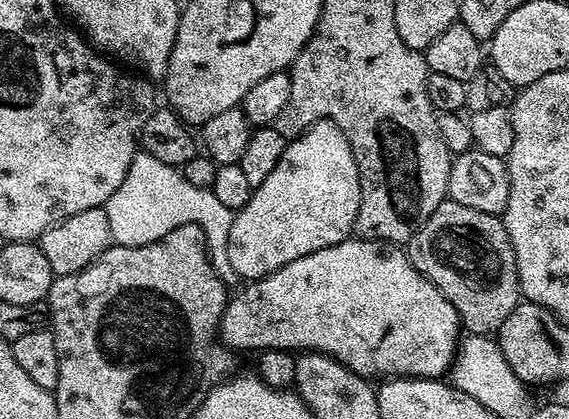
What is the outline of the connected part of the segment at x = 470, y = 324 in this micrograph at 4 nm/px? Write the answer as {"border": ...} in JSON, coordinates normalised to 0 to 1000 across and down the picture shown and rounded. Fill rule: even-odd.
{"border":[[[784,473],[717,575],[714,599],[728,644],[747,659],[794,723],[808,752],[810,776],[828,800],[863,804],[877,795],[882,768],[889,768],[907,728],[916,723],[903,587],[879,516],[854,511],[847,501],[826,501],[826,492],[812,492]]]}

